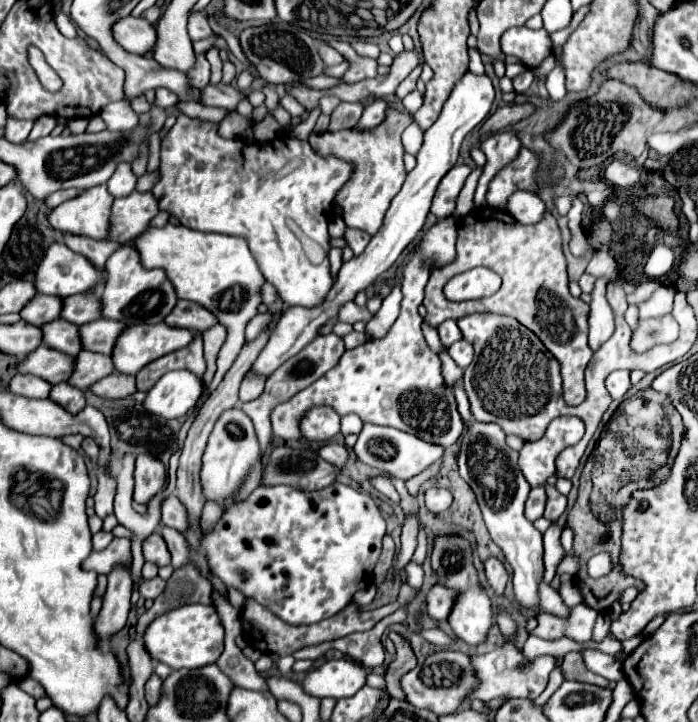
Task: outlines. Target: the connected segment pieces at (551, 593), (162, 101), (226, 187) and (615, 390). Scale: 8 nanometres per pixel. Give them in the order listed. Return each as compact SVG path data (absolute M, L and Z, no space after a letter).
M545 582L539 584L539 600L541 600L541 608L551 612L551 614L557 614L557 616L567 616L569 614L569 608L563 604L559 592Z
M167 88L155 90L155 106L159 106L159 108L171 108L177 102L179 102L179 98L173 92L167 92Z
M189 116L177 118L177 124L161 142L161 180L151 190L159 200L159 208L177 216L183 226L193 230L245 238L259 260L265 280L277 288L285 304L303 308L319 306L333 286L327 258L327 216L333 210L337 190L351 174L351 164L335 160L333 156L321 158L313 152L309 142L291 136L281 136L273 142L253 146L239 138L225 140L217 134L217 128L217 124L205 120Z
M615 370L607 376L605 380L605 386L611 394L613 400L621 400L625 396L625 392L631 388L631 382L629 382L629 370Z

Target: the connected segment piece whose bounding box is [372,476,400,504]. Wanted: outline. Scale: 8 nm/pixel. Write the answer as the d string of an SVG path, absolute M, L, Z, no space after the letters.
M378 476L373 478L372 483L375 489L381 492L381 494L390 498L393 502L400 504L400 496L388 479Z

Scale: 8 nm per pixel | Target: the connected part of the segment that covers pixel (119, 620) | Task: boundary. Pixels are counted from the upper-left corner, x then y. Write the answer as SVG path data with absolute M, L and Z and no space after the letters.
M117 564L109 572L109 584L103 598L103 608L95 620L95 632L99 638L109 640L111 634L119 632L125 622L131 608L131 590L133 590L133 578L131 578L131 566Z

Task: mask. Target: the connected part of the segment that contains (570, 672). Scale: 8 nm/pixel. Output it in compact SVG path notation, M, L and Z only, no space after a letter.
M569 652L563 658L563 678L565 680L577 680L577 682L587 682L587 684L595 684L595 686L609 686L609 682L603 676L593 674L591 670L587 670L583 666L581 656L577 656L577 652Z

